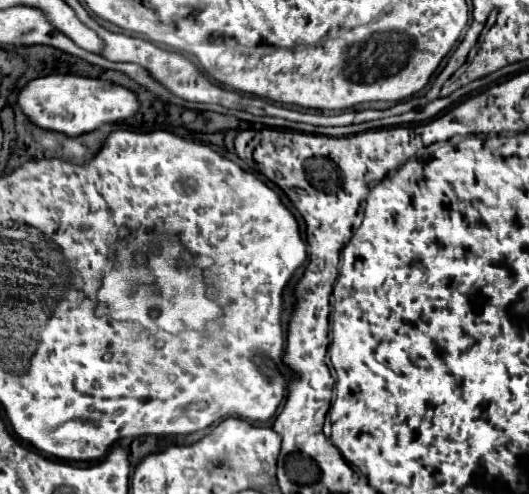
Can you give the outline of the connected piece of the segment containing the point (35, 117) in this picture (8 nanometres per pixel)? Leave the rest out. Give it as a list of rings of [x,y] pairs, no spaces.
[[[51,74],[31,80],[19,94],[19,104],[27,118],[37,126],[67,136],[81,136],[97,130],[103,124],[119,122],[139,112],[139,98],[125,86],[101,78],[85,78],[73,74]]]

